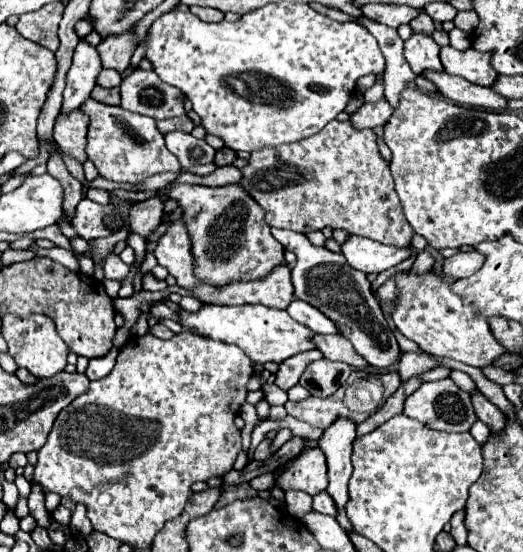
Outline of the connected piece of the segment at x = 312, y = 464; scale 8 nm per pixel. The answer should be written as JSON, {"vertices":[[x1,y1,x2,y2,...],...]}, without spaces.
{"vertices":[[319,448,301,452,295,460,287,462,277,478,281,490,303,490,309,496,319,494,327,488,327,466,325,456]]}

